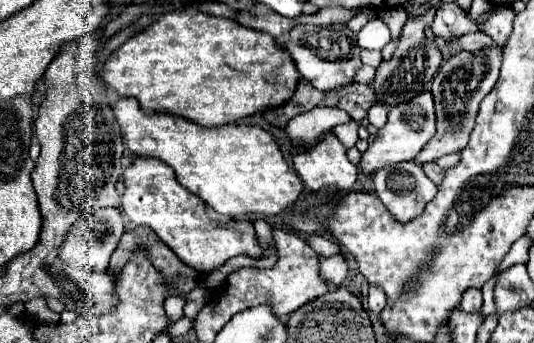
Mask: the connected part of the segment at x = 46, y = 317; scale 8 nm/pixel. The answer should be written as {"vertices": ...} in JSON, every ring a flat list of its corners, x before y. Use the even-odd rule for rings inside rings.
{"vertices":[[34,298,26,304,26,312,38,316,44,324,52,324,52,322,60,322,60,314,52,312,48,306,46,306,46,300,44,298]]}

